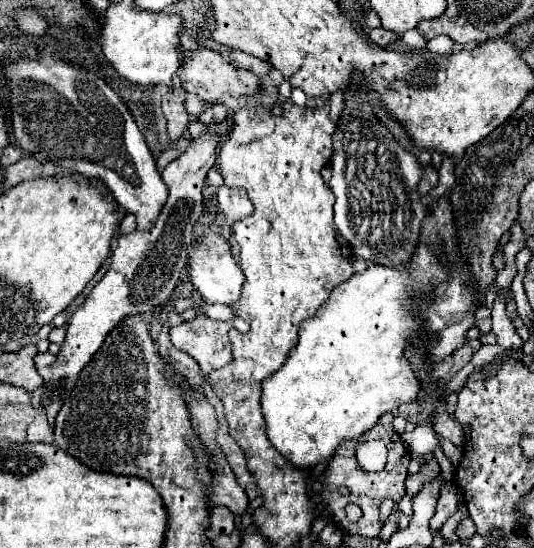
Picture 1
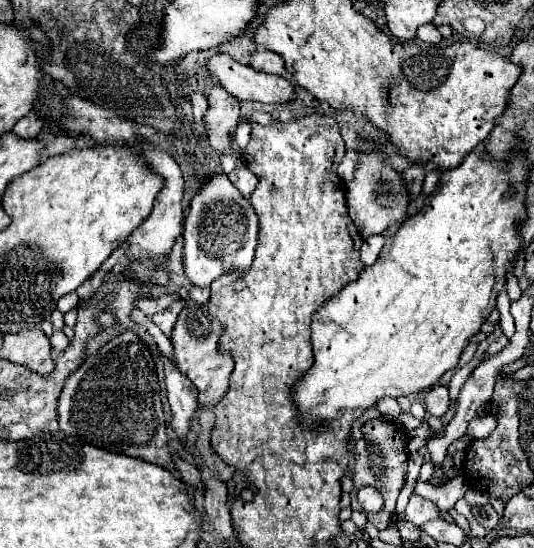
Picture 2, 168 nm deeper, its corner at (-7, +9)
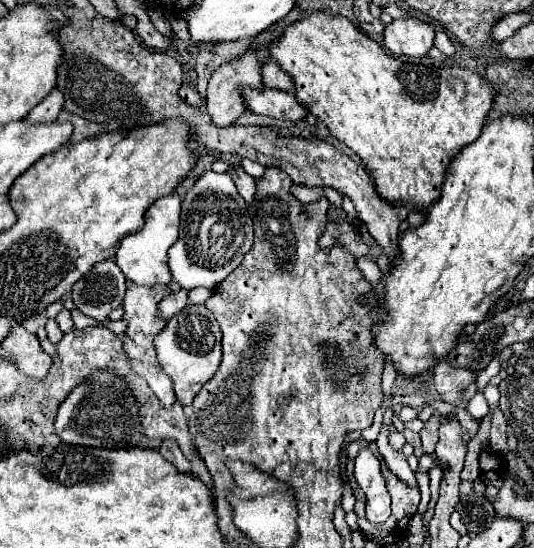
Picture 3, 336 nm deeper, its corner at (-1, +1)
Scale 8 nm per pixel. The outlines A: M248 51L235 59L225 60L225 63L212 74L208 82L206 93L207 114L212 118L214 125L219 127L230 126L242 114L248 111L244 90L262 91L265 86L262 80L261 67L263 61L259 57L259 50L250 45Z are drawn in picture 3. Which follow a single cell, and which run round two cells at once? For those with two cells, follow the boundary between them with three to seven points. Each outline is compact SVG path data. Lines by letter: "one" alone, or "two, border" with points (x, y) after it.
A: one

